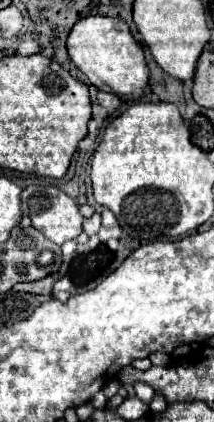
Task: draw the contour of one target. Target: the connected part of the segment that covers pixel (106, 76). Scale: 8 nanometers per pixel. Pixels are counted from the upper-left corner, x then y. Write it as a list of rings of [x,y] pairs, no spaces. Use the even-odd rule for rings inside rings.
[[[85,16],[77,20],[67,38],[67,52],[71,62],[89,78],[97,90],[113,92],[127,100],[137,100],[143,96],[149,80],[149,70],[141,44],[133,38],[125,20],[109,16]]]

